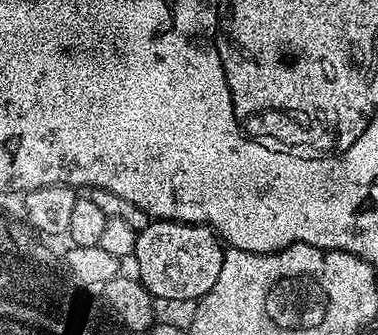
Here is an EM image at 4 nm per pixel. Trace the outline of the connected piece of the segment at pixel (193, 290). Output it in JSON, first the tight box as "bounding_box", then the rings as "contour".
{"bounding_box":[132,220,224,304],"contour":[[[152,220],[144,229],[138,231],[132,262],[138,265],[136,277],[144,284],[151,298],[155,300],[163,298],[166,302],[194,304],[208,292],[212,292],[212,284],[216,284],[220,276],[220,268],[224,264],[224,246],[218,235],[207,225],[198,226],[195,222]]]}

